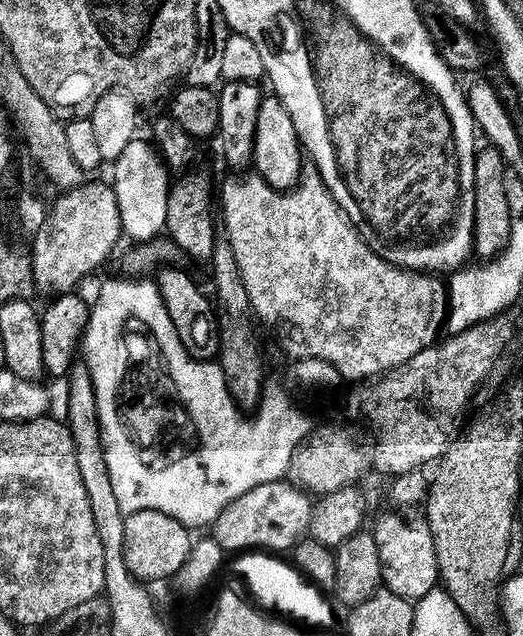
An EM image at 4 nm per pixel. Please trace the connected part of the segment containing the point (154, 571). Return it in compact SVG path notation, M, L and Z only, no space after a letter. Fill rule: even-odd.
M141 510L135 514L129 515L124 524L124 560L128 564L128 572L139 582L143 584L151 584L150 582L160 582L164 578L170 577L172 574L177 575L192 554L192 537L191 531L186 523L178 518L168 516L164 512L156 512L155 510Z

